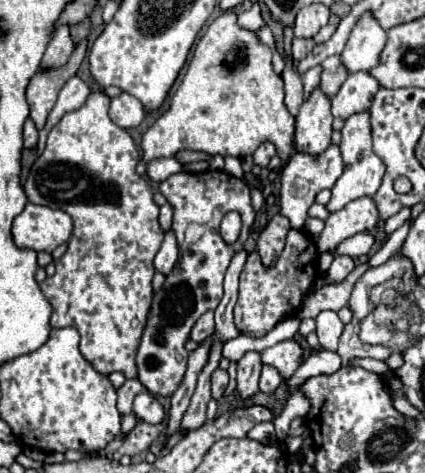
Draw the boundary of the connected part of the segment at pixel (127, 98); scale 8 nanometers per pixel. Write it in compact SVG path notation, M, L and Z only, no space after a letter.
M121 92L119 96L111 98L109 116L121 128L135 128L135 126L141 124L145 110L143 110L143 104L137 98L133 98L127 92Z

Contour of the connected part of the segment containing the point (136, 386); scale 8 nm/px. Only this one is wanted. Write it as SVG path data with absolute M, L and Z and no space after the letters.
M127 380L119 390L117 390L117 410L121 416L129 414L133 410L133 400L135 396L143 392L143 384L139 380Z

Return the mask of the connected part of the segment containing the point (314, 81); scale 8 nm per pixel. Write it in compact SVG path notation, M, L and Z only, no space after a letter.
M311 68L301 76L303 82L303 98L311 96L311 92L319 86L319 78L321 78L321 68Z

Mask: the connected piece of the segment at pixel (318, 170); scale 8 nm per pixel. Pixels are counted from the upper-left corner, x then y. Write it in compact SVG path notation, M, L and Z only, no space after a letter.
M331 144L323 154L319 156L309 156L303 152L297 152L295 156L289 158L287 166L283 168L281 174L281 214L289 218L291 228L301 230L305 220L307 220L307 210L309 206L315 202L315 196L325 190L325 188L333 188L333 184L337 182L337 178L343 174L343 160L341 160L341 152L339 146Z

